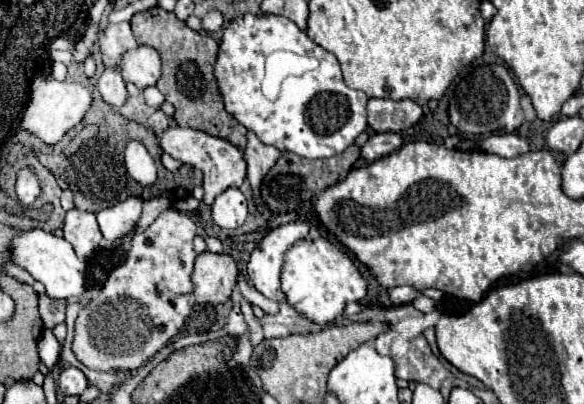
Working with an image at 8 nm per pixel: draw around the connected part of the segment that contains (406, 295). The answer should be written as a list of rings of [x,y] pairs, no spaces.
[[[391,287],[391,289],[387,289],[387,295],[393,305],[405,305],[405,303],[411,303],[413,299],[417,299],[421,293],[413,287]]]

